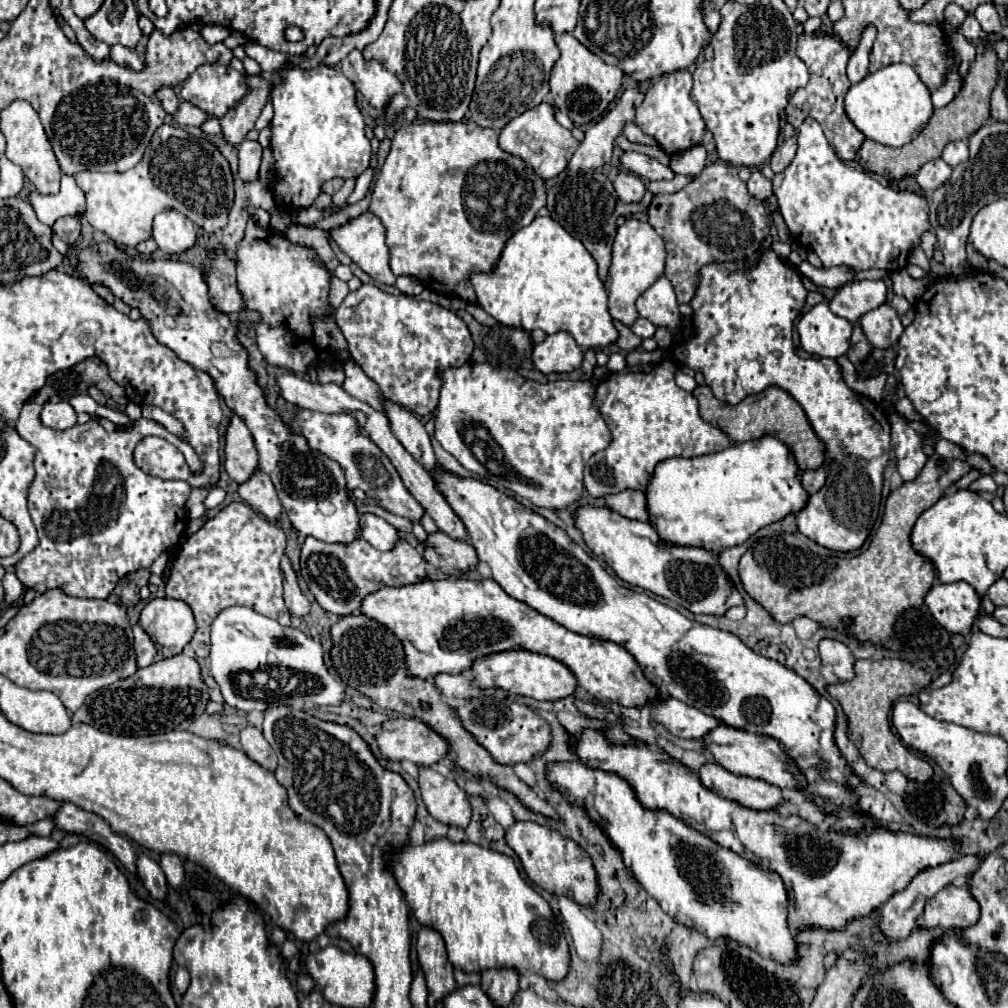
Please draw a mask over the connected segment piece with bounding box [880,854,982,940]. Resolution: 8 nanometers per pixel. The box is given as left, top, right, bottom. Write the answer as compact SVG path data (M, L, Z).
M968 854L968 856L956 856L956 858L950 860L950 862L944 862L944 864L940 864L940 866L934 866L934 868L924 868L922 872L918 872L918 874L912 878L912 882L910 882L902 892L896 892L892 898L888 898L888 900L880 906L880 912L882 912L882 916L880 916L880 928L882 928L882 932L886 934L886 938L888 938L888 940L906 938L906 936L912 932L912 928L914 928L918 916L924 912L924 904L926 904L932 896L936 896L942 888L946 888L950 882L954 882L956 878L970 878L970 876L978 870L980 864L982 864L982 858L980 858L980 856Z

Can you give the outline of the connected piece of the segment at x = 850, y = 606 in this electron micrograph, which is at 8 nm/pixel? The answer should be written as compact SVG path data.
M928 460L914 482L904 482L900 488L896 488L888 496L882 522L870 542L870 548L852 558L826 560L826 550L814 544L814 540L806 538L800 532L794 532L794 534L780 532L774 538L760 538L752 548L746 550L738 566L738 574L744 590L750 594L752 600L764 606L778 624L788 624L798 616L808 616L810 620L818 622L824 628L832 628L838 632L846 630L850 638L858 642L872 642L892 652L934 654L938 650L944 650L950 644L950 634L938 626L928 606L924 606L924 596L934 582L936 572L932 562L928 562L924 556L912 550L910 530L918 520L918 514L928 510L948 486L952 486L958 478L966 476L968 472L970 472L970 466L962 460L952 460L950 464L944 464L944 466L938 466L936 462Z

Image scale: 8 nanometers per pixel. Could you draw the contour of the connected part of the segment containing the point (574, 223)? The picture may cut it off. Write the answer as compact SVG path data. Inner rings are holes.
M600 170L580 172L576 178L558 176L546 182L548 186L548 210L550 216L560 222L572 236L580 238L592 258L598 262L598 274L606 280L608 266L610 266L610 250L616 236L616 218L624 212L646 212L644 204L624 204L616 198L612 182Z

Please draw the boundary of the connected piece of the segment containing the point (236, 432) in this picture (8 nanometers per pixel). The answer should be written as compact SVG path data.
M232 416L232 422L226 430L224 456L226 472L238 484L246 482L258 468L258 454L252 442L252 434L244 426L244 420L238 416Z

